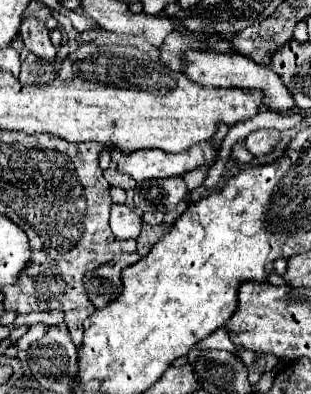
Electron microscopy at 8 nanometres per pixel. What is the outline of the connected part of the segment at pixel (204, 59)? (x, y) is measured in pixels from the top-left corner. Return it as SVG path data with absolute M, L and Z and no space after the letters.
M188 50L180 56L182 60L182 74L200 84L200 86L220 86L220 88L260 88L264 92L266 98L266 106L272 110L290 110L294 106L294 98L292 94L286 90L286 86L282 84L280 76L270 70L268 66L262 64L254 64L254 60L250 60L248 56L242 54L216 54L216 52L198 52L198 50Z

